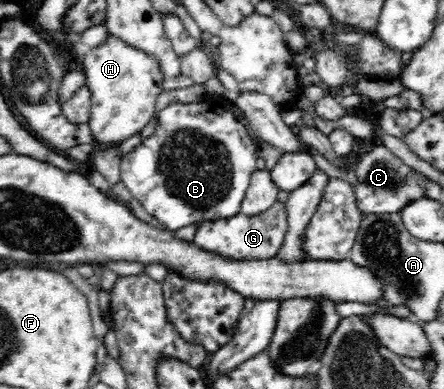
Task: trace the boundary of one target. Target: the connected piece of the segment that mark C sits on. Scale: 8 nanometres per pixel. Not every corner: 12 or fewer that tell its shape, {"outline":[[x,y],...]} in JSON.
{"outline":[[381,142],[354,170],[364,216],[425,196],[417,172]]}

